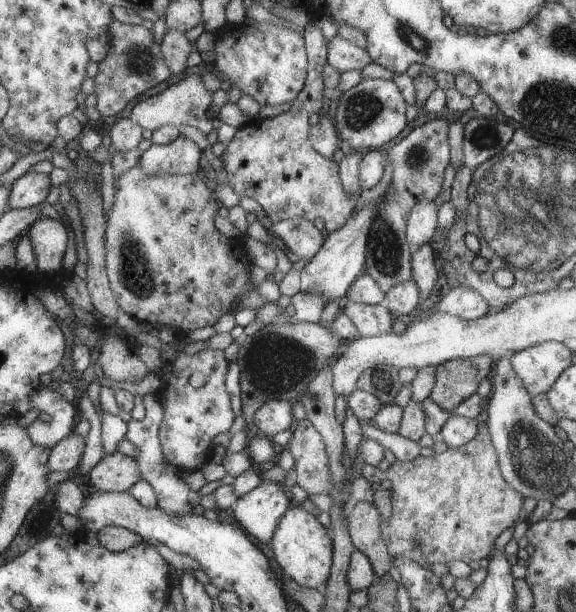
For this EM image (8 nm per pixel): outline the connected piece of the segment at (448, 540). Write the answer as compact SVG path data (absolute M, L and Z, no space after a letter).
M483 421L477 424L476 435L463 446L459 448L447 447L442 454L435 454L433 456L414 458L409 462L394 462L386 470L386 478L390 480L390 492L391 492L391 506L392 512L388 518L382 518L381 524L379 525L380 537L383 538L388 555L394 559L405 559L415 564L418 564L421 568L430 570L433 564L439 562L440 564L447 564L450 561L458 560L464 563L469 563L470 561L479 561L482 558L487 559L490 552L494 547L494 540L508 527L514 524L514 521L518 518L518 512L520 512L520 507L523 504L523 497L517 494L508 484L503 480L501 476L497 459L495 456L495 451L493 450L490 436L487 430L487 424Z

